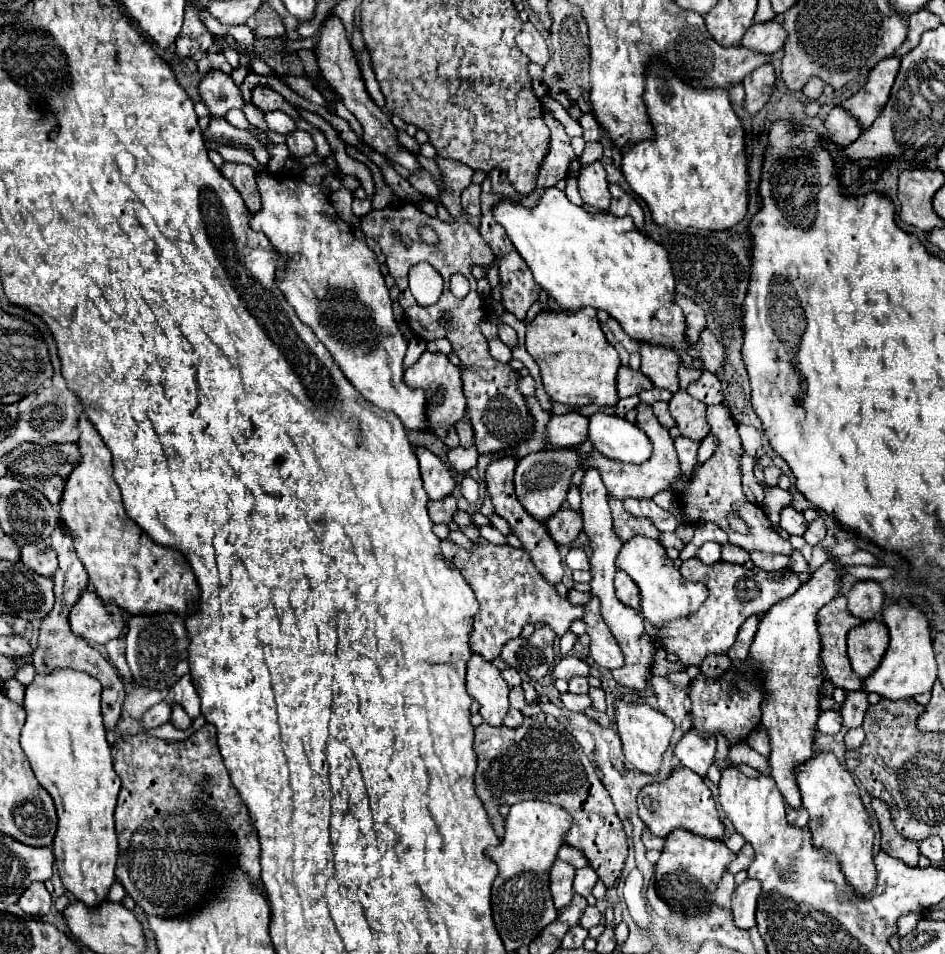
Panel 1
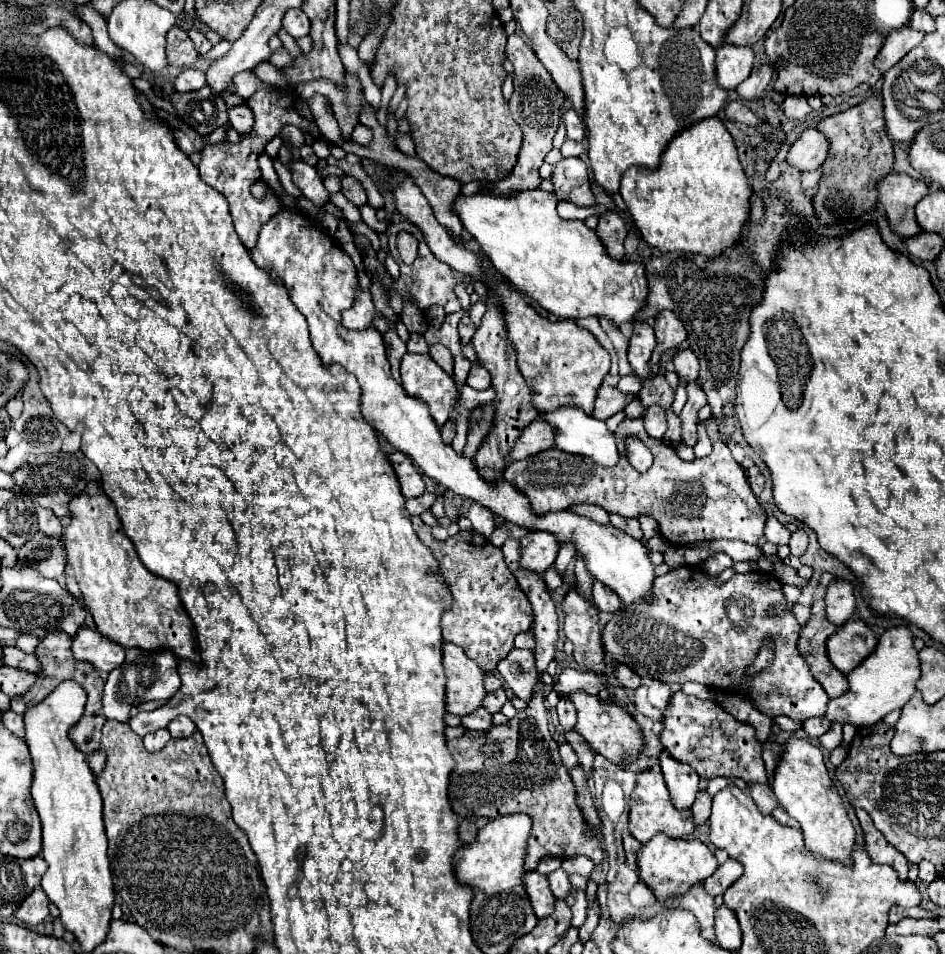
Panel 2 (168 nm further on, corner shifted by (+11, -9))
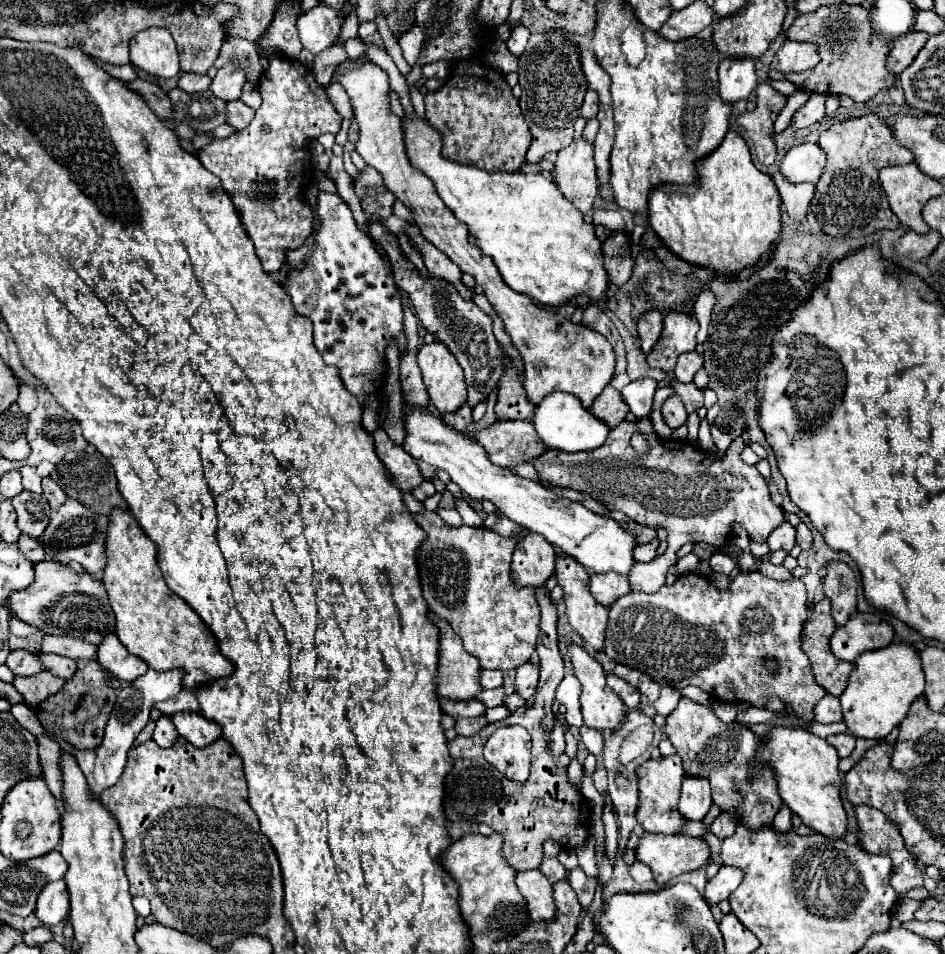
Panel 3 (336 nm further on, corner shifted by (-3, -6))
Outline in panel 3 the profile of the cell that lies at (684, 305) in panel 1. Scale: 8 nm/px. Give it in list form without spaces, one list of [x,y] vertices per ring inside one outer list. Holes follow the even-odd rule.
[[[668,312],[664,316],[662,336],[652,352],[646,356],[648,366],[672,372],[678,356],[696,348],[696,332],[698,322],[694,316],[684,312]]]

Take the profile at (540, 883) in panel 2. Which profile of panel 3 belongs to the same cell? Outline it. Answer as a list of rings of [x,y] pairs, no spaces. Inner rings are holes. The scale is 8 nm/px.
[[[518,870],[516,886],[526,900],[528,916],[532,920],[552,918],[556,914],[556,906],[552,898],[552,884],[540,870]]]

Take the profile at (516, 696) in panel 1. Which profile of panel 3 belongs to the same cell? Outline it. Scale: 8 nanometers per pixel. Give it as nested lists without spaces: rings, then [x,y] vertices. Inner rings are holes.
[[[492,688],[492,690],[480,690],[480,694],[476,694],[476,700],[482,702],[486,708],[494,708],[494,706],[502,706],[504,702],[504,688]]]

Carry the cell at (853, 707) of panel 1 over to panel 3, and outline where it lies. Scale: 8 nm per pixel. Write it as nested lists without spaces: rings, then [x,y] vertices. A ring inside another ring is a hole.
[[[832,734],[832,736],[828,736],[826,740],[836,748],[836,752],[838,752],[840,758],[850,756],[852,750],[854,750],[854,742],[856,742],[850,734]]]

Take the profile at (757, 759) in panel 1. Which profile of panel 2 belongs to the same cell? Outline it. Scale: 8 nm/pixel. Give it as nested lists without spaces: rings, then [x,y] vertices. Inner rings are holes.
[[[750,783],[750,785],[748,785],[748,791],[750,791],[752,799],[756,801],[756,805],[760,807],[762,813],[764,813],[764,811],[766,811],[766,813],[772,813],[772,809],[778,807],[778,799],[776,799],[776,795],[774,795],[774,791],[772,791],[770,785]]]

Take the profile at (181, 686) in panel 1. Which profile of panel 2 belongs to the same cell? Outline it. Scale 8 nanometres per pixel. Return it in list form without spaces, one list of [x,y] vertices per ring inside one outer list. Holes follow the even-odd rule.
[[[176,717],[174,721],[170,721],[168,731],[172,733],[172,737],[190,737],[196,731],[196,725],[188,719],[188,717]]]

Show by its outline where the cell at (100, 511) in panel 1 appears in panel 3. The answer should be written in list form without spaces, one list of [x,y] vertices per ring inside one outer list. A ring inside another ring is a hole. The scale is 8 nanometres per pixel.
[[[112,510],[106,538],[108,566],[104,586],[116,616],[116,636],[134,656],[148,662],[152,670],[184,670],[182,686],[196,690],[216,678],[232,674],[234,666],[220,654],[216,636],[204,620],[166,586],[156,560],[156,544],[142,532],[128,510]]]

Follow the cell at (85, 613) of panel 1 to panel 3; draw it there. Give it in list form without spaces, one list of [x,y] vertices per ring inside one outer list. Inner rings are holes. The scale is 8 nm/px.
[[[108,634],[98,646],[98,662],[100,666],[104,666],[104,670],[116,674],[124,682],[134,682],[148,670],[148,664],[130,654],[116,638],[116,634]]]

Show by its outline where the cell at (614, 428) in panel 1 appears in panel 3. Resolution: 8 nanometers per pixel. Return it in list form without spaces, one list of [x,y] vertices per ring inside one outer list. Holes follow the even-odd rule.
[[[552,392],[540,404],[536,404],[532,424],[546,448],[558,448],[566,452],[594,450],[606,442],[610,432],[610,428],[604,422],[594,418],[572,394],[566,392]]]

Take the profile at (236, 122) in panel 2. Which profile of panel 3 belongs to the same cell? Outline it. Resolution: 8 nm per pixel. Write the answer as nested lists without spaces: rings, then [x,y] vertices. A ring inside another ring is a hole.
[[[242,100],[228,102],[226,104],[226,112],[228,112],[228,124],[234,130],[244,130],[254,118],[254,110],[250,106],[246,106]]]

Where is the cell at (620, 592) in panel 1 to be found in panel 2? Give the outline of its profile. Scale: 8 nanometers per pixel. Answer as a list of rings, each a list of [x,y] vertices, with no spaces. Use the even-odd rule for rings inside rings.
[[[594,581],[592,597],[594,597],[596,607],[604,613],[616,613],[622,607],[622,601],[618,601],[616,593],[612,589],[606,589],[606,585],[602,585],[600,581]]]

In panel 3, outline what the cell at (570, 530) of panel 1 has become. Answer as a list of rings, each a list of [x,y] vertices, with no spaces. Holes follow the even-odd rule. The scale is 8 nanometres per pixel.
[[[540,534],[524,536],[512,556],[512,582],[516,588],[540,588],[552,576],[556,552]]]

